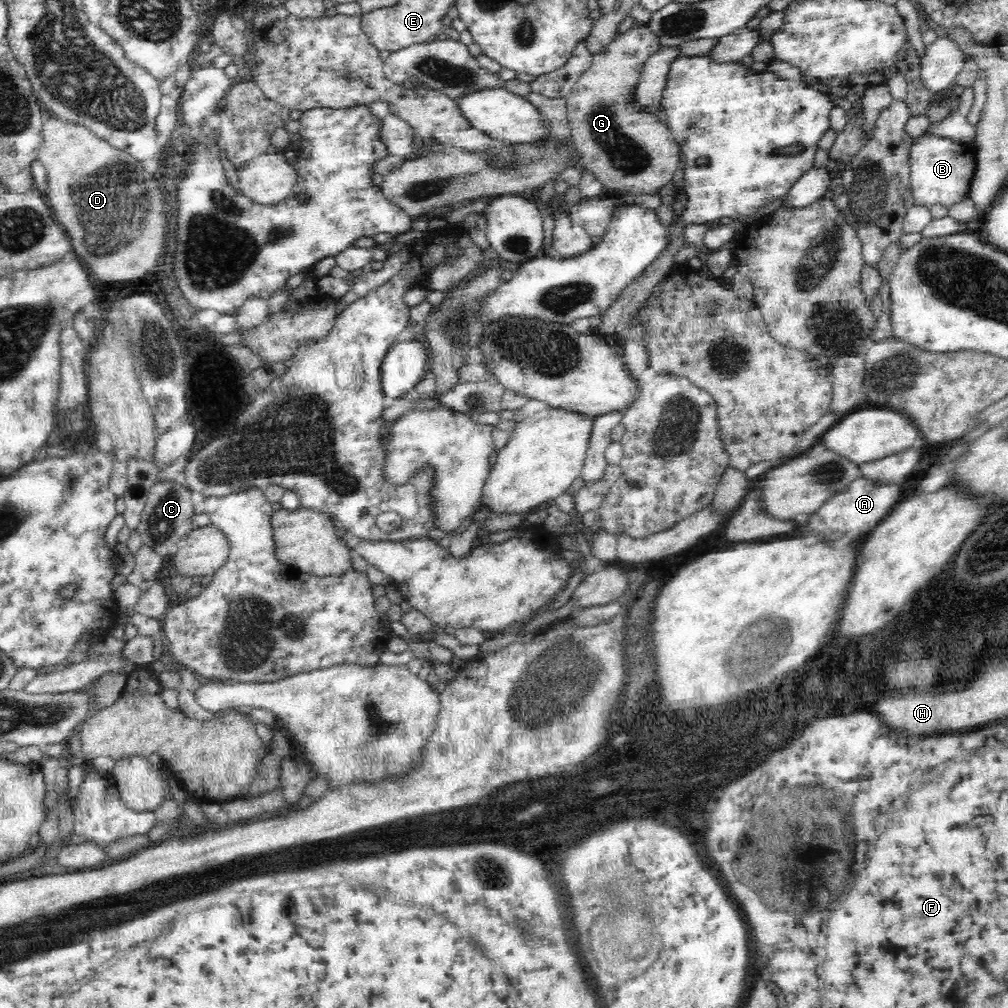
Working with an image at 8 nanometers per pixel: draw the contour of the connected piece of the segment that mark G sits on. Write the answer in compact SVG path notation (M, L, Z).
M635 20L629 30L616 35L603 53L593 56L592 66L580 75L565 98L578 166L592 171L604 190L658 194L678 170L681 146L675 141L674 131L658 121L655 113L636 105L636 88L645 62L662 45L658 34Z

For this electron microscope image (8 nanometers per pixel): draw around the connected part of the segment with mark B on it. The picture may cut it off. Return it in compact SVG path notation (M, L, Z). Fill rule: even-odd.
M923 134L916 138L909 152L909 179L914 205L921 204L930 208L933 204L942 204L947 209L952 204L958 204L969 194L974 170L976 168L976 149L973 143L958 143L943 135Z

